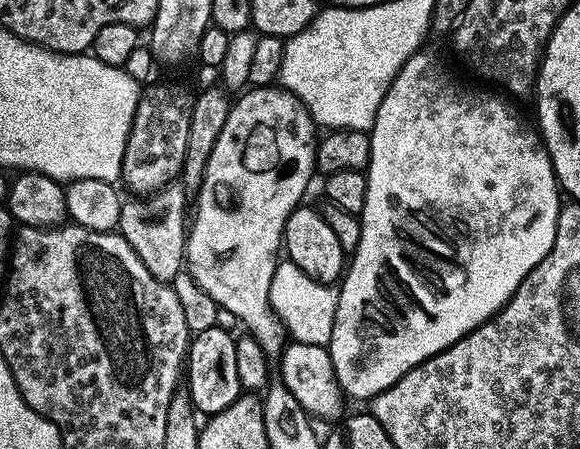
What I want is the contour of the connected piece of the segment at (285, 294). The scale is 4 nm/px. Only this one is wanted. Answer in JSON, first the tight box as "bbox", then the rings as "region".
{"bbox":[270,262,339,348],"region":[[[283,262],[276,267],[275,276],[271,279],[270,311],[279,317],[284,329],[291,331],[290,339],[296,344],[321,346],[327,348],[333,336],[333,326],[337,318],[339,293],[330,284],[322,284],[296,264]]]}

